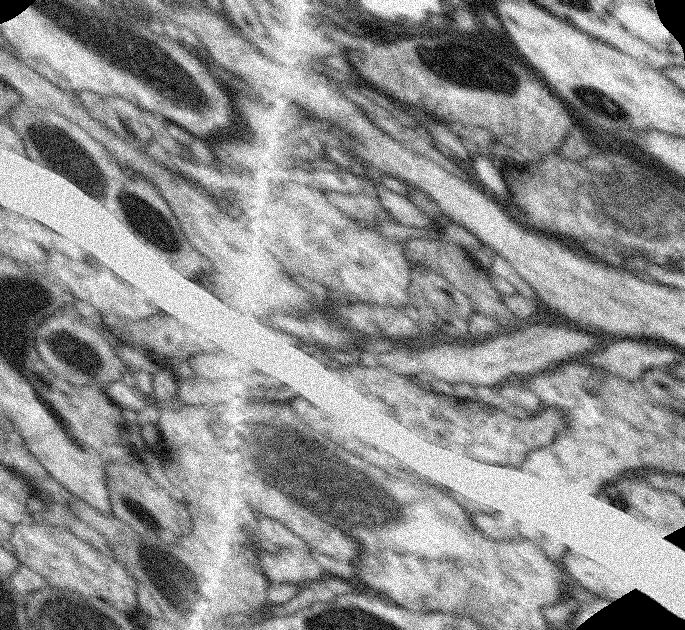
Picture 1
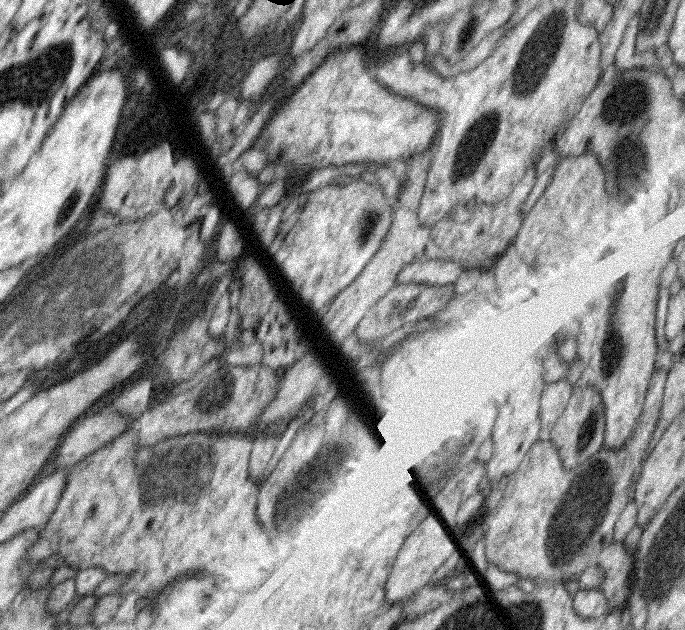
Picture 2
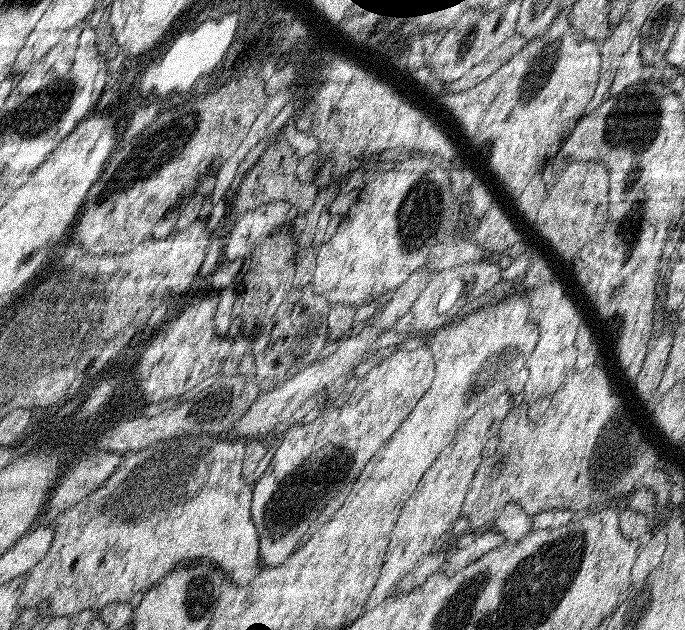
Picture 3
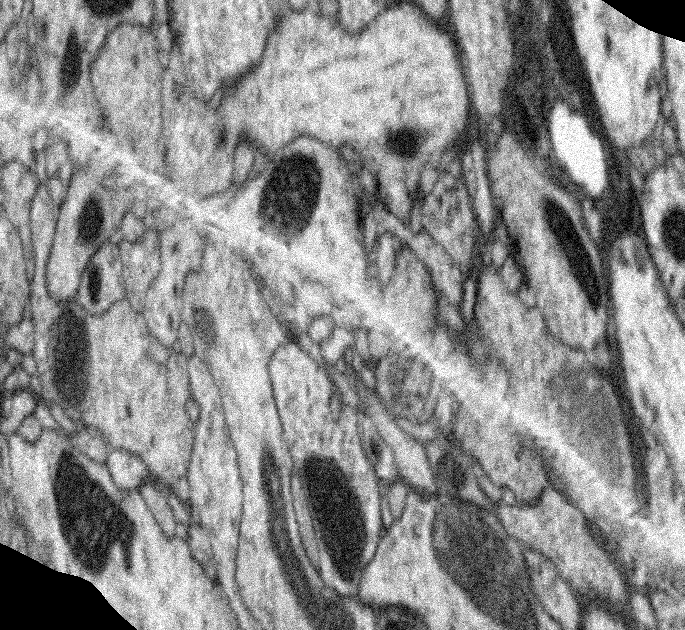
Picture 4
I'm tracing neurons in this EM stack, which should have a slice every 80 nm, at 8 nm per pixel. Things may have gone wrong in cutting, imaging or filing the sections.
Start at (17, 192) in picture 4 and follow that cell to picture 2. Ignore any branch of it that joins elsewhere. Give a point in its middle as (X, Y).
(680, 381)

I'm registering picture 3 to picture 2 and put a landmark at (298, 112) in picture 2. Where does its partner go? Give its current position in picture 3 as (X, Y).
(353, 82)

